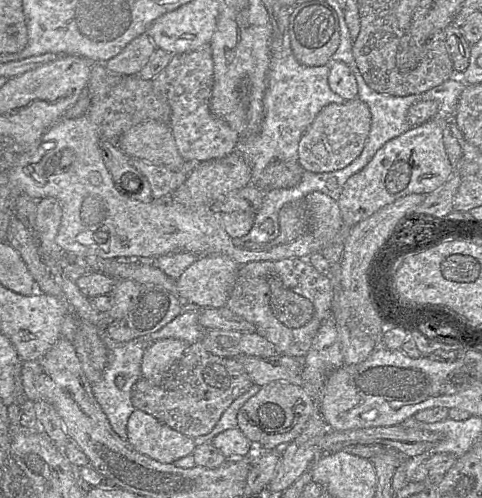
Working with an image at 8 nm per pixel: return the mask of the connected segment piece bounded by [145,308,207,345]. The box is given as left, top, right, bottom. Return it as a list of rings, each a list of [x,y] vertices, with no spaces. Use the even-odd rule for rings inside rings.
[[[199,308],[178,315],[160,330],[146,337],[148,344],[162,339],[178,339],[192,345],[201,341],[207,329],[199,323]]]

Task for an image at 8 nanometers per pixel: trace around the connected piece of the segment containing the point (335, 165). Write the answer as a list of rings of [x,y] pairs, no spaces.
[[[355,98],[343,104],[331,103],[319,112],[301,136],[297,162],[305,171],[313,173],[341,170],[361,154],[370,128],[371,113],[365,102]]]

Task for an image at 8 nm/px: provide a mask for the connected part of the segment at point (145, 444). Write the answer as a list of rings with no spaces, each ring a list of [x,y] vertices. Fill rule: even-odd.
[[[136,409],[127,422],[127,440],[138,452],[161,463],[170,464],[178,459],[191,455],[196,447],[194,438],[185,436],[159,422],[156,418]]]

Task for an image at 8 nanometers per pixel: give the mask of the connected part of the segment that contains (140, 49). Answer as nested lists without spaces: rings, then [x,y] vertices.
[[[144,33],[133,39],[121,53],[107,61],[105,67],[115,75],[138,76],[156,49],[149,35]]]

